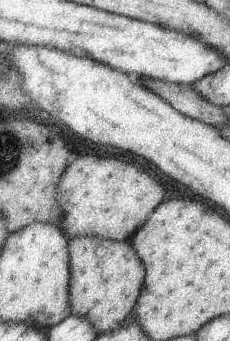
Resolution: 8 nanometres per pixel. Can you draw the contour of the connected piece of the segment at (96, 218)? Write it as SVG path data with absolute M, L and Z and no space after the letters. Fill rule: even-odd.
M79 156L75 162L67 166L67 172L63 172L57 184L57 202L63 214L62 223L59 228L71 240L75 237L86 237L89 235L99 236L100 239L112 241L130 241L133 234L147 222L151 212L165 200L165 190L159 182L155 182L147 172L139 170L123 160L117 158L99 158L99 156Z

